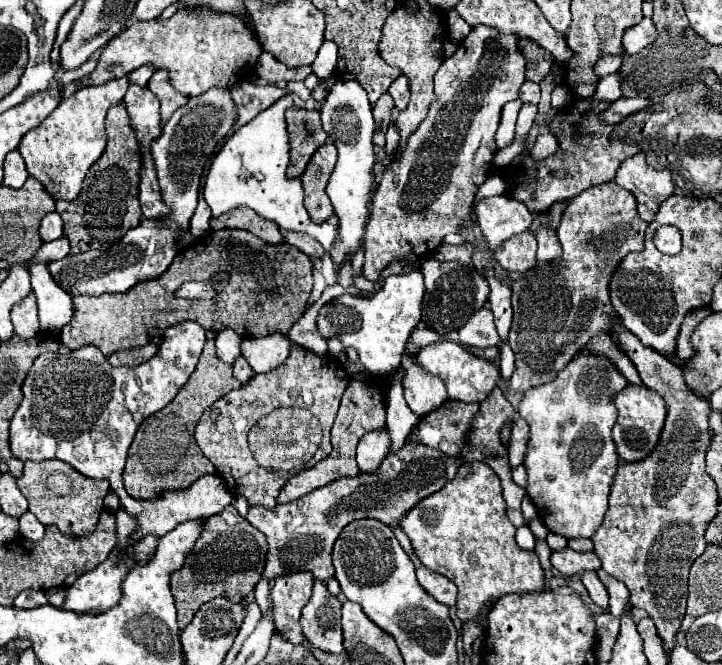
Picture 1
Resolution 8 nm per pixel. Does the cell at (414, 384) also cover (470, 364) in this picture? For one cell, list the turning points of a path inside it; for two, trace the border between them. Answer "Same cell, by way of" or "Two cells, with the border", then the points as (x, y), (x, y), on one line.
Two cells, with the border (419, 349), (416, 361), (418, 361), (420, 368), (429, 372), (429, 374), (434, 374), (437, 378), (443, 379), (448, 399)

